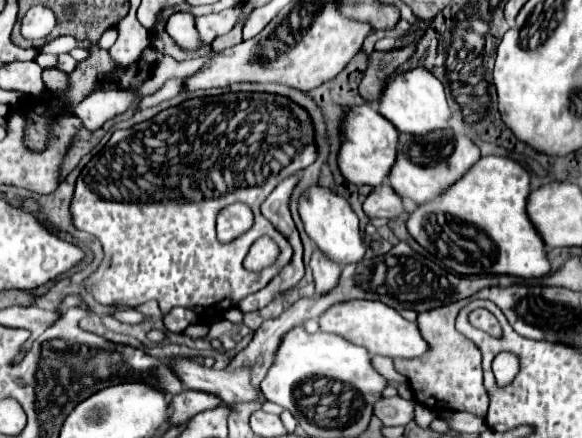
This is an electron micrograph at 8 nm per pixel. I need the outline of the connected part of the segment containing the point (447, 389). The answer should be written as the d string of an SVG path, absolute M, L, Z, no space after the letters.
M459 300L459 302L439 306L435 310L427 310L419 314L417 324L419 324L421 336L429 342L431 350L421 358L397 358L395 368L409 378L415 400L425 406L431 406L435 412L467 410L467 412L485 417L489 398L483 386L479 348L455 328L455 318L467 302L469 300Z

